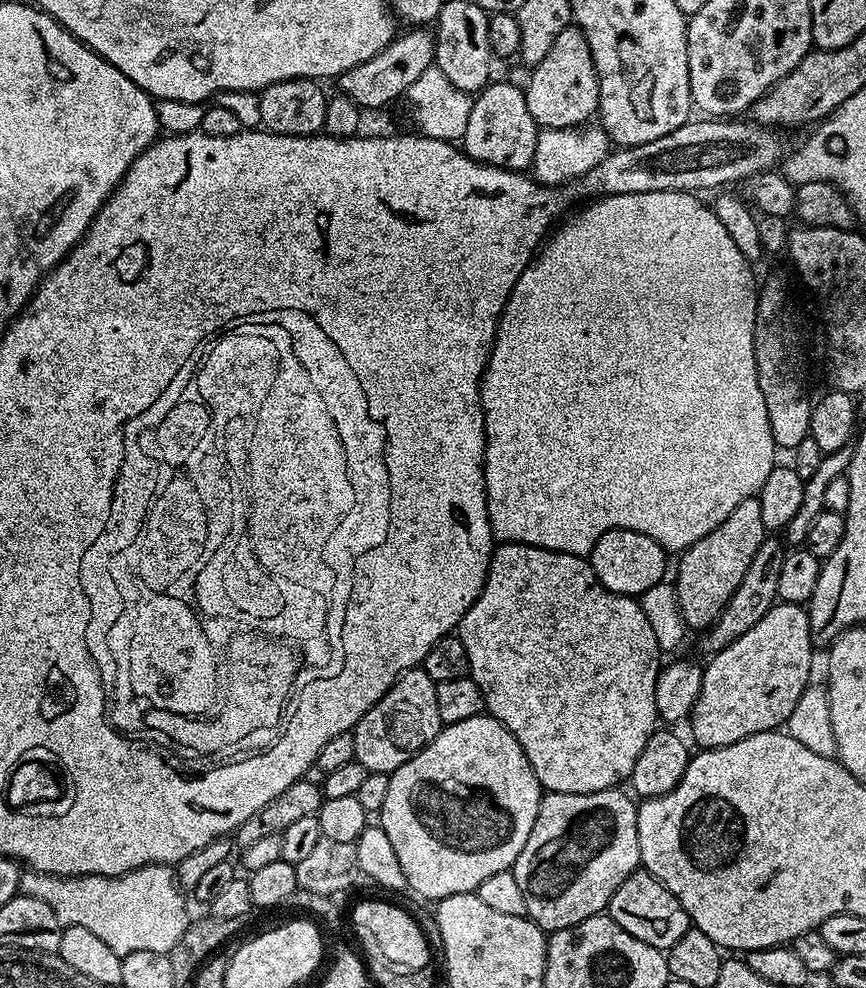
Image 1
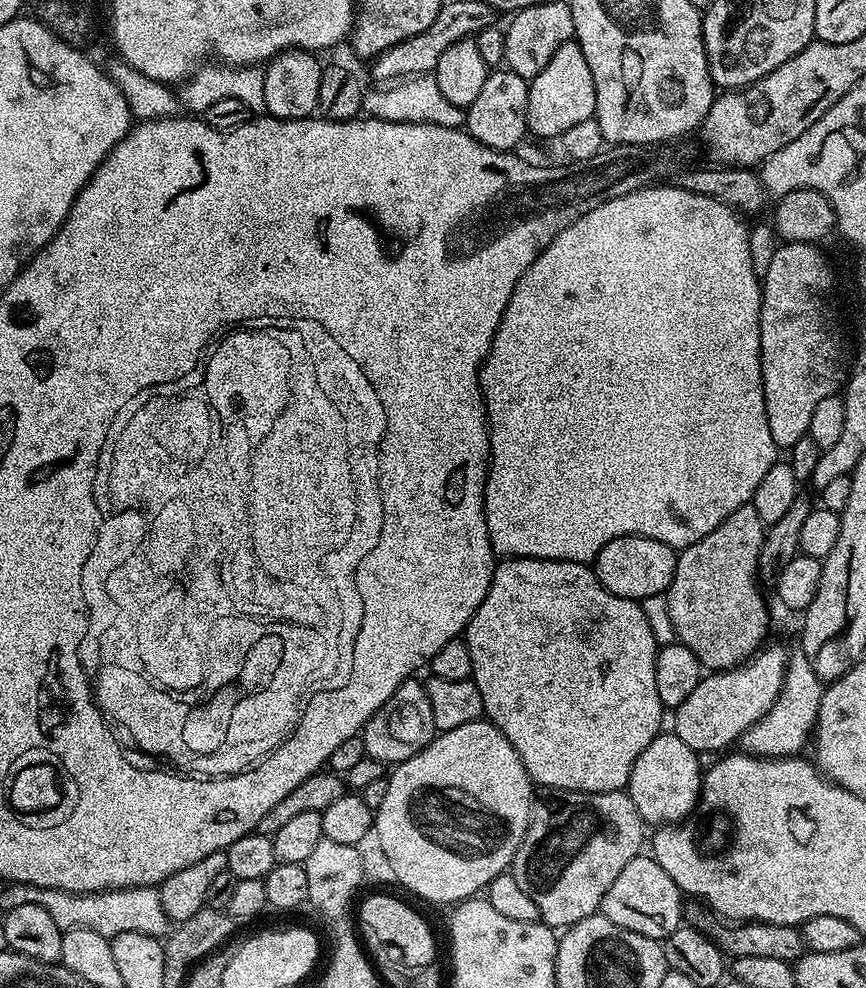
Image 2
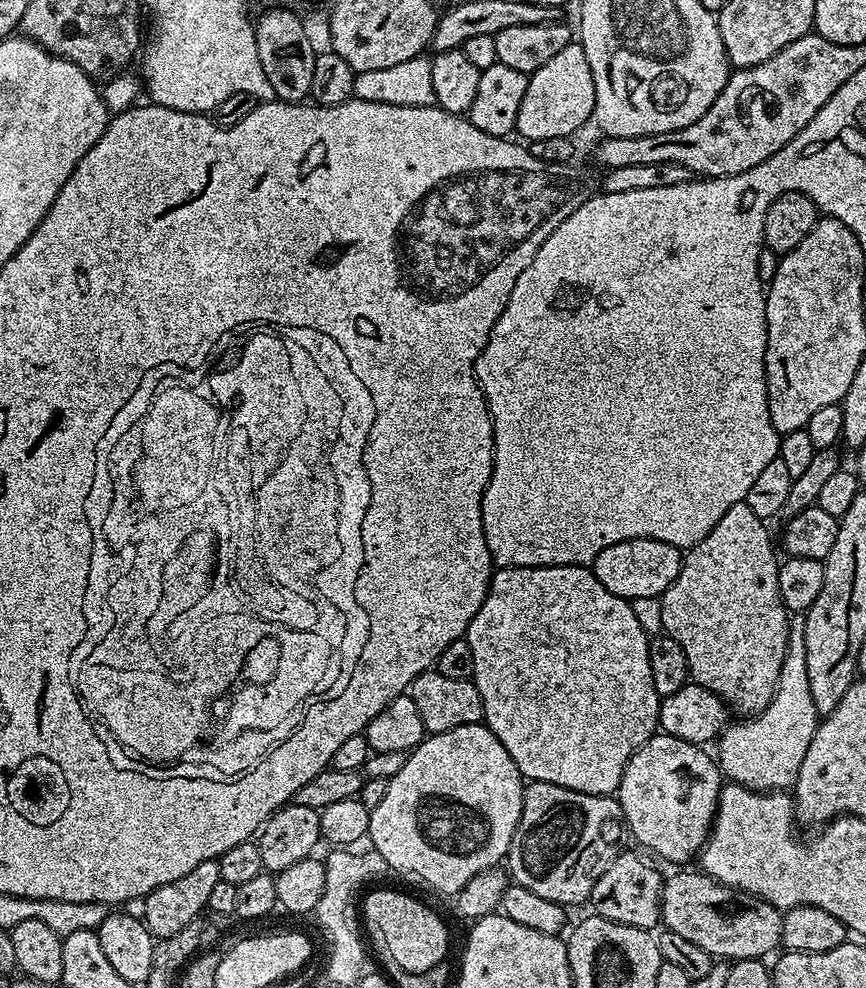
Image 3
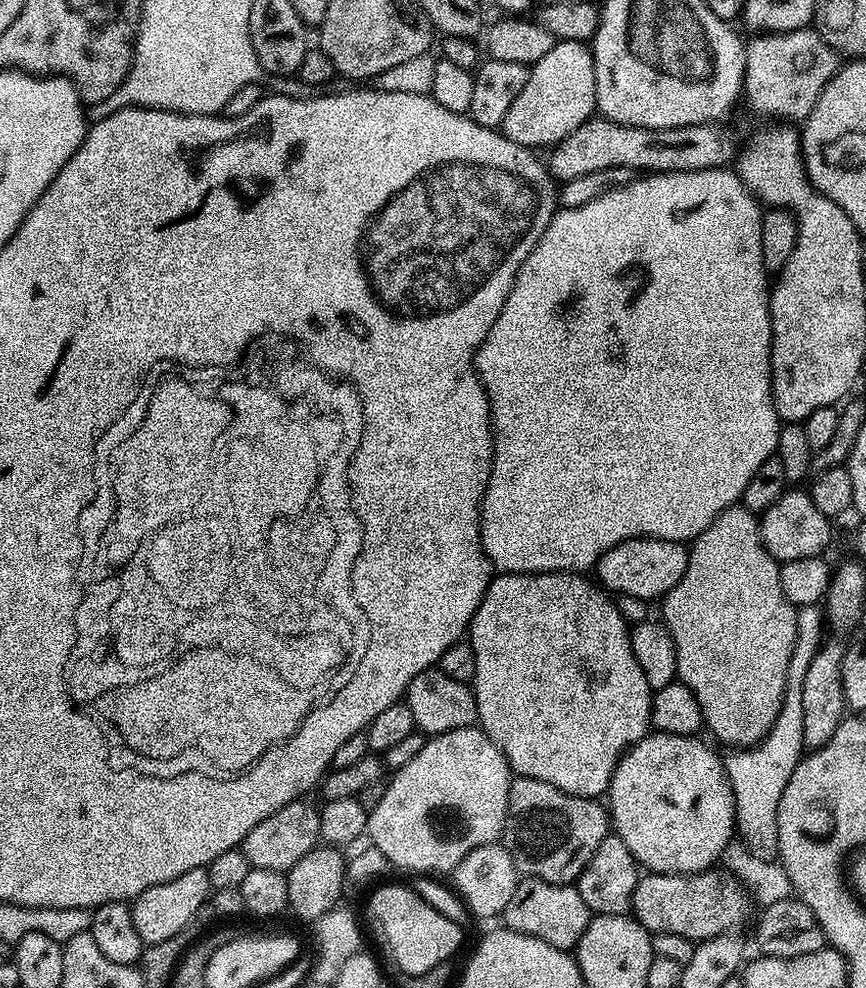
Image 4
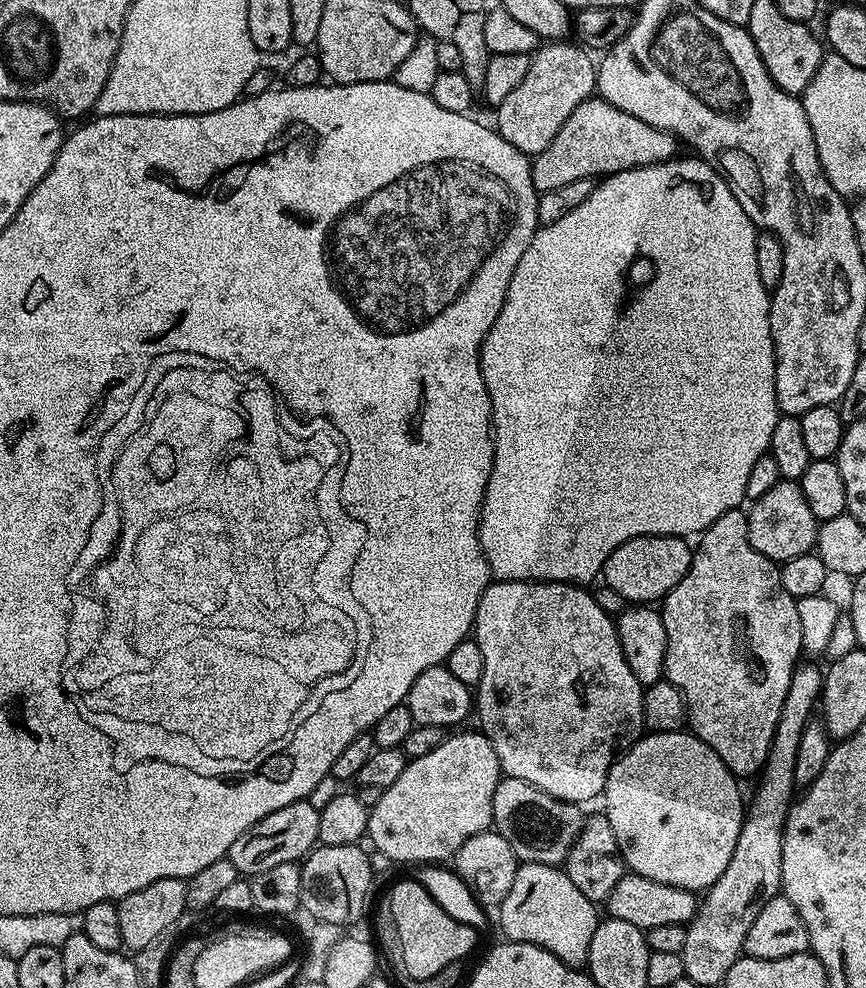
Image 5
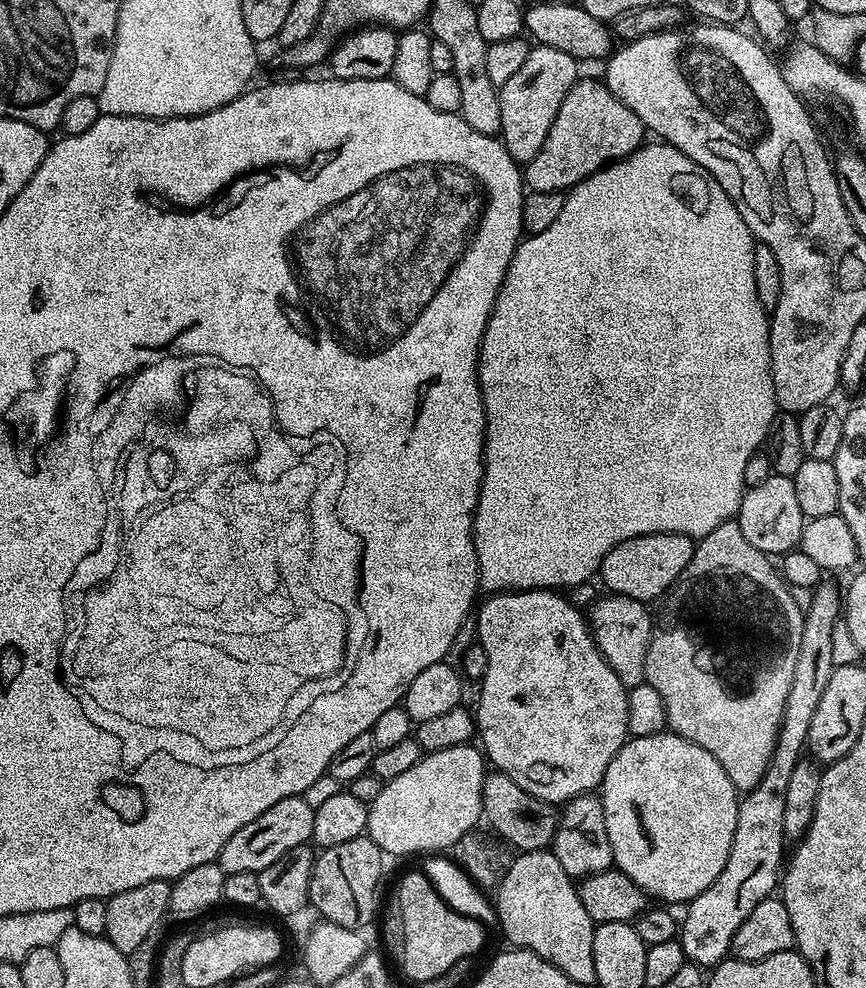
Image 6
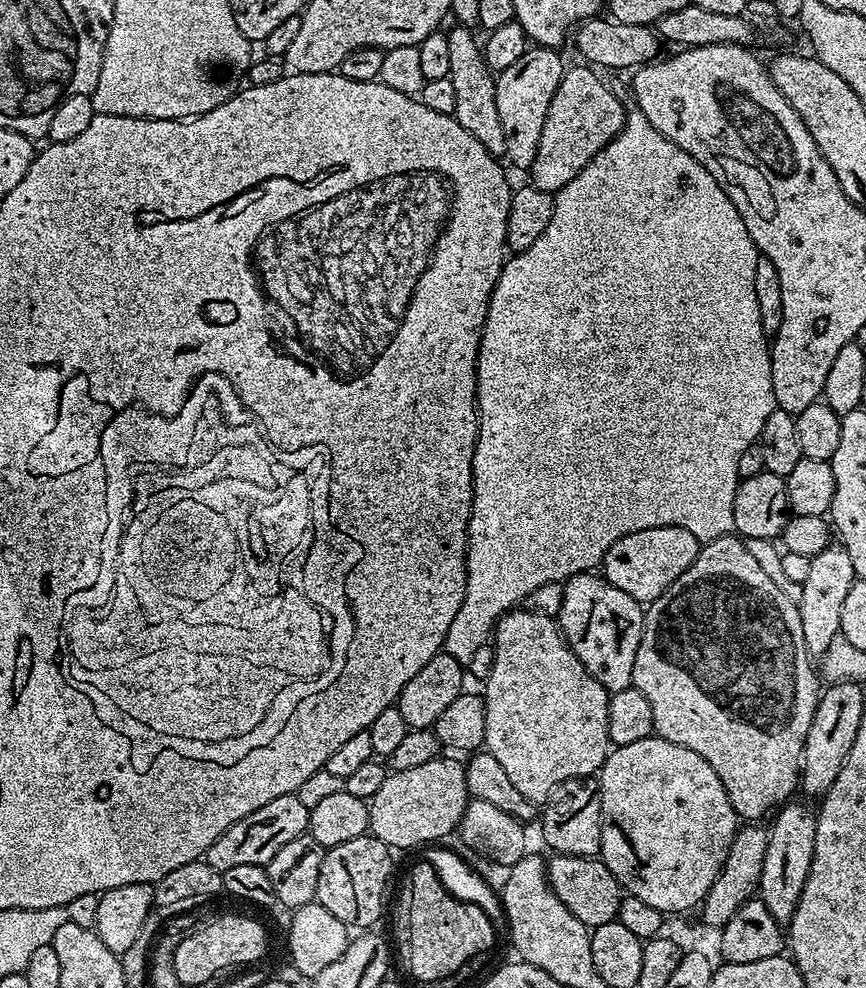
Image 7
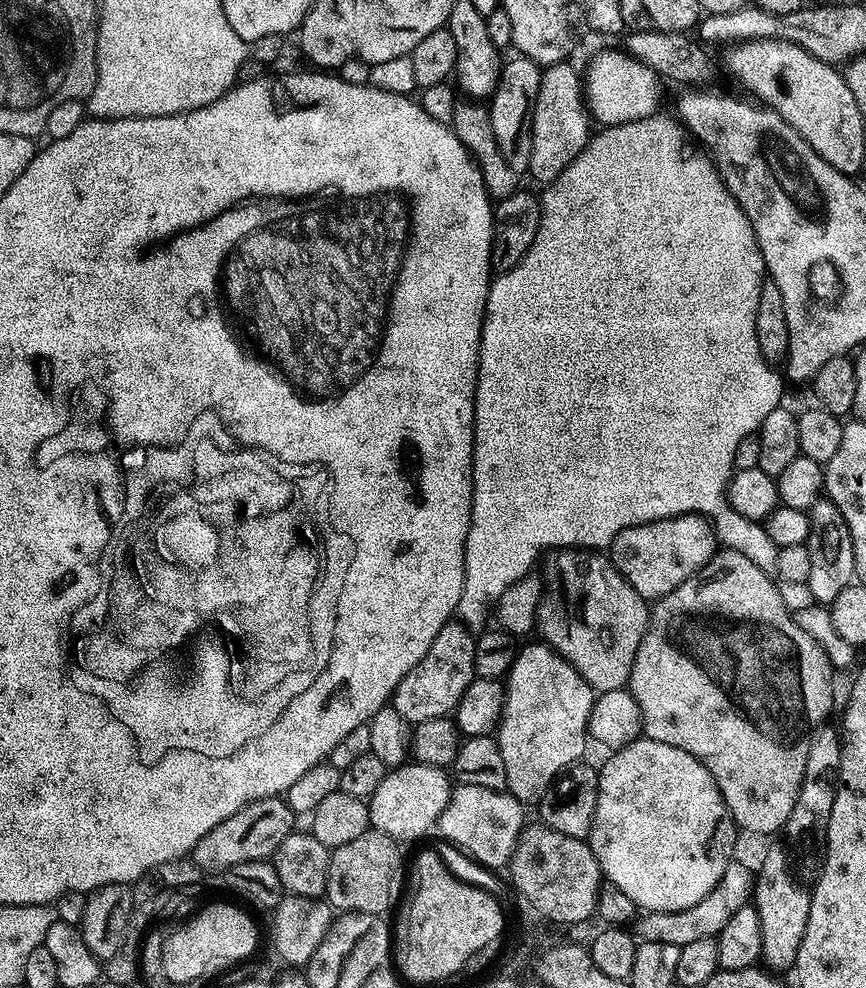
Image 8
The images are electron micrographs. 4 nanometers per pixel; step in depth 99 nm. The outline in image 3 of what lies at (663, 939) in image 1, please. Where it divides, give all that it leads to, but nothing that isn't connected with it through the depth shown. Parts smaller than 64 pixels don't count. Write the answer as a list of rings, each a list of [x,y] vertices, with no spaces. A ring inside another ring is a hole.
[[[624,850],[614,858],[606,874],[602,874],[598,882],[594,882],[590,908],[595,915],[606,918],[610,922],[622,922],[626,926],[652,930],[655,929],[655,924],[661,923],[661,887],[662,876],[659,876],[642,857]]]

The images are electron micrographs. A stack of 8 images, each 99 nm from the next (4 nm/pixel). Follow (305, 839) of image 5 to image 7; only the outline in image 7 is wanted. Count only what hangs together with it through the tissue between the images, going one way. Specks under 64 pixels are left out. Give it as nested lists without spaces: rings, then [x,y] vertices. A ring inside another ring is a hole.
[[[296,794],[274,798],[274,802],[266,802],[266,806],[258,806],[246,818],[234,822],[225,830],[213,844],[208,847],[206,859],[214,870],[220,873],[230,870],[233,866],[250,866],[251,864],[268,865],[286,846],[286,842],[294,842],[294,838],[305,835],[308,832],[308,814],[309,810],[302,804]]]

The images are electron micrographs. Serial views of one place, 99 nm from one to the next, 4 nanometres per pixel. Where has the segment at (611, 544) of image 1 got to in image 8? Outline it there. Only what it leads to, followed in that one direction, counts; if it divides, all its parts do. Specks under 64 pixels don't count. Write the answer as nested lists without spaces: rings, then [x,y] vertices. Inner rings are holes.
[[[689,514],[622,530],[622,534],[618,534],[610,545],[610,559],[644,601],[655,602],[686,582],[686,578],[695,576],[717,551],[716,531],[711,523],[703,516]]]

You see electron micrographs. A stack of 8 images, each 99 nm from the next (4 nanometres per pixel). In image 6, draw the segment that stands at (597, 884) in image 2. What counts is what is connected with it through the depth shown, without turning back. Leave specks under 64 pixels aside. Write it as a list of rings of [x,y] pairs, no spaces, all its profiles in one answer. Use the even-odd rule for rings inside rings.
[[[492,770],[485,775],[482,786],[482,806],[484,807],[483,819],[492,823],[491,831],[504,844],[513,849],[516,847],[520,852],[548,848],[556,836],[557,809],[547,804],[545,800],[534,798],[534,794],[522,790],[522,786],[518,786],[514,778],[506,778],[506,774]]]

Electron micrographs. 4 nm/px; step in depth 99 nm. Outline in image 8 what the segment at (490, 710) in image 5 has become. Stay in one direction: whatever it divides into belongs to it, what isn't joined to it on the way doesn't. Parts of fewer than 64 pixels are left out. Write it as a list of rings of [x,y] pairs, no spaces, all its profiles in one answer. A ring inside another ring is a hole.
[[[539,642],[540,644],[528,644],[523,649],[522,647],[517,651],[512,668],[509,669],[506,675],[506,691],[504,693],[504,714],[500,717],[498,725],[498,743],[500,746],[500,753],[502,754],[502,762],[506,766],[506,782],[508,783],[507,791],[514,795],[517,800],[521,802],[539,801],[540,797],[544,795],[544,791],[552,785],[552,781],[560,775],[564,769],[577,763],[581,759],[580,756],[584,752],[584,747],[590,744],[590,735],[588,731],[588,719],[592,714],[594,705],[594,690],[584,679],[578,674],[578,670],[569,660],[564,660],[563,657],[555,651],[555,649],[548,646],[547,643]]]

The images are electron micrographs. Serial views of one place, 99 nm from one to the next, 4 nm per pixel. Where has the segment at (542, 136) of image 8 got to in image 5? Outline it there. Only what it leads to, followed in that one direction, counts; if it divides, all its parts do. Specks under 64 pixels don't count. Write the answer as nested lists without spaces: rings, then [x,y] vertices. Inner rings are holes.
[[[589,98],[574,109],[566,122],[562,122],[562,130],[554,134],[554,142],[531,157],[534,186],[542,193],[578,182],[578,178],[590,180],[613,176],[622,170],[677,159],[679,148],[682,148],[681,141],[674,134],[658,130],[658,126],[650,126],[642,122],[642,118],[618,110],[618,106],[610,106],[610,102]]]

